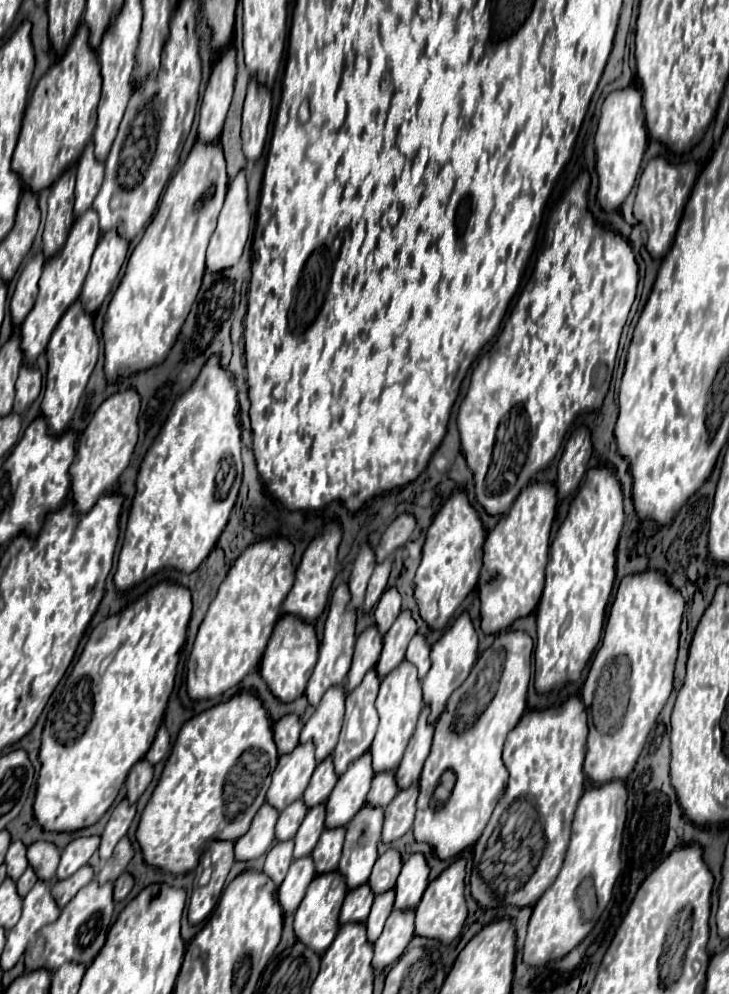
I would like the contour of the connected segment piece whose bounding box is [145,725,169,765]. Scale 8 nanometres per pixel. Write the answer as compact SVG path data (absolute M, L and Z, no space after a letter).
M161 725L159 731L157 731L157 735L155 735L155 741L153 741L151 749L149 749L147 755L145 755L145 759L147 759L151 765L155 765L155 763L159 763L159 761L165 757L167 749L169 749L169 733L167 733L165 725Z

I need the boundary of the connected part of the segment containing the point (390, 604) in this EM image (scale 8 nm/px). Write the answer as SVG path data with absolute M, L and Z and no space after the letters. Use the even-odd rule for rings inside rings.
M389 587L381 595L381 599L379 599L377 607L375 607L375 623L379 625L381 635L385 635L389 631L389 627L393 625L393 621L399 615L399 611L401 611L401 595L397 593L397 589Z

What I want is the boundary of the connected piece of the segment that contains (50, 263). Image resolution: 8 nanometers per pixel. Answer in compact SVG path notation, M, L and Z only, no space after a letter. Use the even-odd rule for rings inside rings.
M87 209L83 215L79 215L73 221L73 227L69 231L67 243L53 257L49 257L45 261L43 275L39 279L39 295L37 295L37 301L35 301L33 309L29 311L29 315L25 317L25 321L19 327L19 333L21 333L21 349L23 349L23 355L25 355L25 363L27 365L33 365L35 359L37 359L37 355L45 351L47 341L49 341L55 325L59 323L61 315L79 297L81 287L83 287L83 281L85 281L85 275L89 271L89 261L91 261L91 255L95 251L95 245L97 245L99 237L101 237L101 229L99 229L97 213L93 209Z

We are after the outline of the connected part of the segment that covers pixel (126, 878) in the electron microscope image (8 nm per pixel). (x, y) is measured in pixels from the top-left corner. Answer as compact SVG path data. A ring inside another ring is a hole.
M123 873L123 875L119 875L119 879L115 881L115 901L121 901L121 899L125 899L127 897L127 893L131 891L131 887L133 887L133 877L131 877L131 873Z

